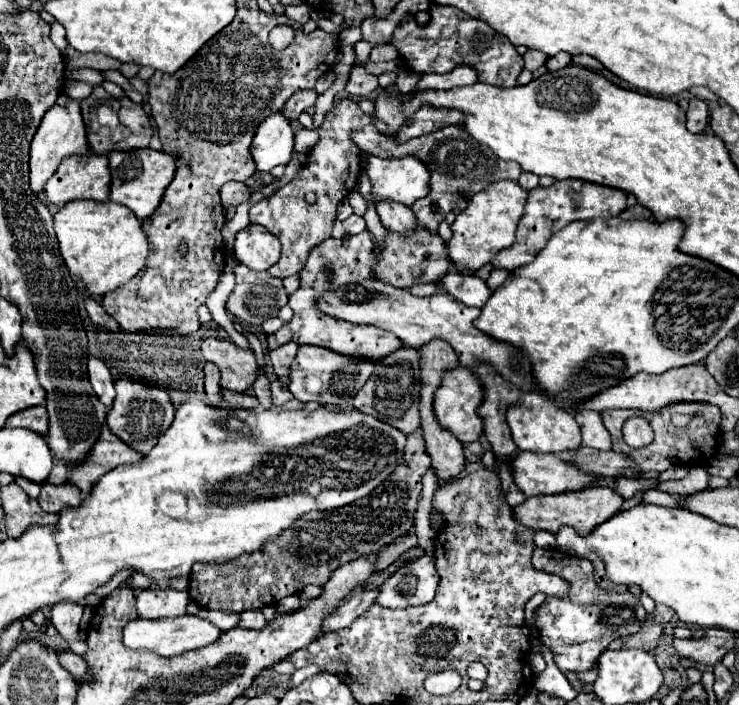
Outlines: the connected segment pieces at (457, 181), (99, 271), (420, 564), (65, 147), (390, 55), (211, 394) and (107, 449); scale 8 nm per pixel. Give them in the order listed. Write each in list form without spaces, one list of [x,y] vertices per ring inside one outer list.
[[[364,126],[356,130],[356,134],[352,134],[352,142],[356,142],[356,146],[360,146],[362,152],[368,152],[380,158],[400,158],[406,154],[414,154],[428,166],[428,170],[432,172],[432,180],[430,180],[432,190],[426,198],[418,200],[412,206],[412,212],[416,214],[418,222],[432,232],[436,232],[438,224],[446,218],[446,214],[454,210],[456,200],[460,198],[468,200],[498,180],[518,180],[522,174],[516,162],[496,158],[496,154],[492,154],[488,146],[476,142],[462,126],[446,126],[428,136],[412,138],[404,144],[396,142],[394,136],[382,136],[374,126]]]
[[[92,200],[68,202],[54,214],[54,230],[60,244],[60,254],[70,274],[84,278],[86,290],[94,298],[126,284],[146,264],[146,234],[142,232],[142,224],[134,212],[122,204]]]
[[[424,554],[422,558],[402,566],[392,578],[380,586],[376,604],[384,608],[422,606],[434,600],[438,588],[438,572],[434,558]]]
[[[68,100],[64,106],[60,104],[52,106],[44,114],[34,134],[32,146],[30,146],[30,186],[32,190],[40,192],[44,188],[44,184],[52,178],[62,158],[72,156],[72,154],[88,154],[88,152],[90,148],[86,142],[86,128],[84,128],[82,114],[80,114],[80,100]]]
[[[384,44],[384,46],[374,46],[372,52],[370,52],[370,60],[372,62],[390,62],[390,60],[396,60],[398,58],[398,50],[390,44]]]
[[[206,364],[204,366],[204,374],[206,374],[206,394],[208,394],[208,404],[210,406],[220,406],[220,370],[216,370],[216,364]]]
[[[104,426],[102,436],[94,444],[88,458],[82,464],[68,470],[68,482],[78,486],[82,490],[82,494],[90,494],[92,486],[108,470],[112,470],[112,468],[116,468],[120,464],[138,462],[140,458],[142,458],[142,454],[136,454],[136,450],[132,450],[128,444],[120,442],[120,438],[116,438],[116,434],[112,434]]]

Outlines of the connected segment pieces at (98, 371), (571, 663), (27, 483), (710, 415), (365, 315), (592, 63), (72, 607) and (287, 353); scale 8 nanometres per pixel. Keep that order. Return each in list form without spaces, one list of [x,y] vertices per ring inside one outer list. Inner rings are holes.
[[[90,356],[88,358],[88,378],[90,378],[90,384],[96,392],[96,396],[100,398],[100,402],[104,402],[106,408],[110,408],[110,404],[114,400],[114,378],[112,378],[108,366],[102,360]]]
[[[534,548],[531,562],[536,569],[560,574],[560,578],[574,586],[574,596],[548,596],[536,612],[536,626],[540,628],[542,644],[552,650],[554,662],[562,672],[592,670],[598,656],[608,648],[612,640],[640,632],[646,620],[646,610],[642,608],[640,600],[630,592],[616,594],[598,588],[594,580],[594,568],[588,560],[570,558],[568,554],[554,548]],[[554,558],[558,558],[558,561]]]
[[[16,477],[15,482],[31,497],[31,498],[38,498],[41,485],[38,485],[24,477]]]
[[[676,403],[669,405],[664,410],[658,410],[656,414],[648,414],[648,412],[638,412],[638,410],[604,410],[602,412],[602,420],[604,420],[604,426],[608,428],[610,436],[612,436],[612,450],[618,452],[618,454],[626,454],[630,460],[636,462],[636,466],[642,470],[642,472],[652,472],[652,470],[668,470],[672,466],[678,466],[678,464],[688,464],[688,462],[706,462],[710,456],[712,456],[712,448],[716,452],[716,438],[720,434],[720,410],[717,406],[704,403]],[[674,413],[694,416],[693,420],[690,420],[688,426],[684,428],[676,428],[671,422],[671,416]],[[630,416],[644,416],[652,428],[654,428],[654,442],[644,446],[644,448],[630,448],[624,440],[622,440],[622,424],[626,418]]]
[[[368,280],[368,282],[352,282],[352,284],[336,286],[324,294],[316,296],[316,302],[318,302],[318,310],[322,310],[324,314],[328,314],[336,320],[346,320],[352,324],[372,324],[386,332],[396,334],[404,342],[404,346],[420,348],[426,342],[430,342],[432,338],[442,338],[454,348],[462,366],[474,366],[478,360],[484,360],[484,362],[492,364],[512,384],[516,384],[524,390],[534,388],[530,370],[526,370],[526,368],[518,370],[514,366],[512,346],[498,342],[494,338],[486,336],[484,332],[480,332],[478,328],[474,328],[472,322],[474,322],[474,318],[478,318],[478,308],[468,308],[462,302],[458,302],[456,298],[452,298],[450,294],[438,292],[428,298],[418,298],[418,296],[412,296],[408,290],[398,290],[394,286],[382,284],[380,280]]]
[[[572,56],[572,64],[578,64],[578,66],[584,66],[588,70],[594,70],[594,72],[602,72],[604,66],[600,66],[600,62],[592,56]]]
[[[60,602],[60,606],[52,606],[50,622],[58,630],[58,634],[68,642],[74,654],[82,656],[87,644],[80,640],[80,620],[84,614],[84,606],[78,602]]]
[[[288,342],[288,344],[284,344],[284,346],[280,346],[280,348],[276,348],[276,350],[270,352],[270,358],[272,358],[272,366],[276,370],[276,376],[284,384],[288,384],[290,364],[296,358],[296,352],[298,352],[298,344],[292,344],[292,342]]]

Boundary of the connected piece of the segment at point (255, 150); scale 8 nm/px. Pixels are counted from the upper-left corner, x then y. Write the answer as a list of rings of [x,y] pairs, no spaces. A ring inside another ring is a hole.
[[[280,114],[268,116],[256,130],[250,146],[256,170],[270,172],[278,164],[288,164],[294,150],[294,130]]]

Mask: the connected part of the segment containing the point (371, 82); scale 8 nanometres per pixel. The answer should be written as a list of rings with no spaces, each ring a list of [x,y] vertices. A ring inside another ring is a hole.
[[[356,64],[346,84],[346,94],[350,98],[370,98],[376,90],[378,90],[378,78],[366,74],[362,64]]]

